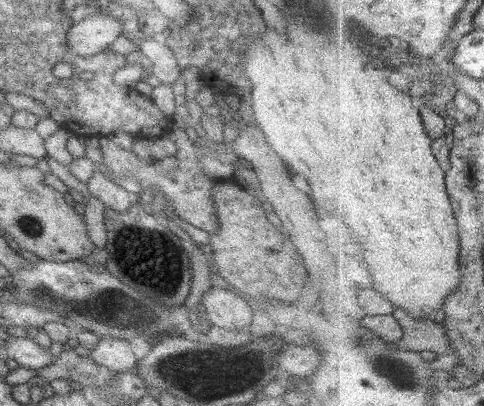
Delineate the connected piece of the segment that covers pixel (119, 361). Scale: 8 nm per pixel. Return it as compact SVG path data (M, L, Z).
M99 338L90 351L90 357L113 372L127 372L136 366L136 360L127 340Z

